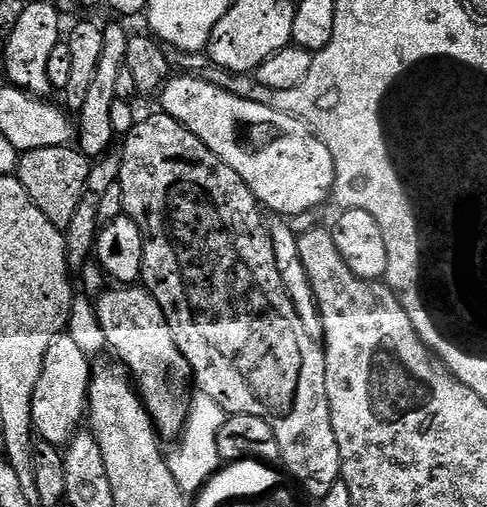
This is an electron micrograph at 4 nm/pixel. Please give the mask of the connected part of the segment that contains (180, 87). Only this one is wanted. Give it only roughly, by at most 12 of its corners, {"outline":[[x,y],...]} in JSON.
{"outline":[[195,74],[158,100],[294,219],[329,200],[335,157],[291,112]]}

